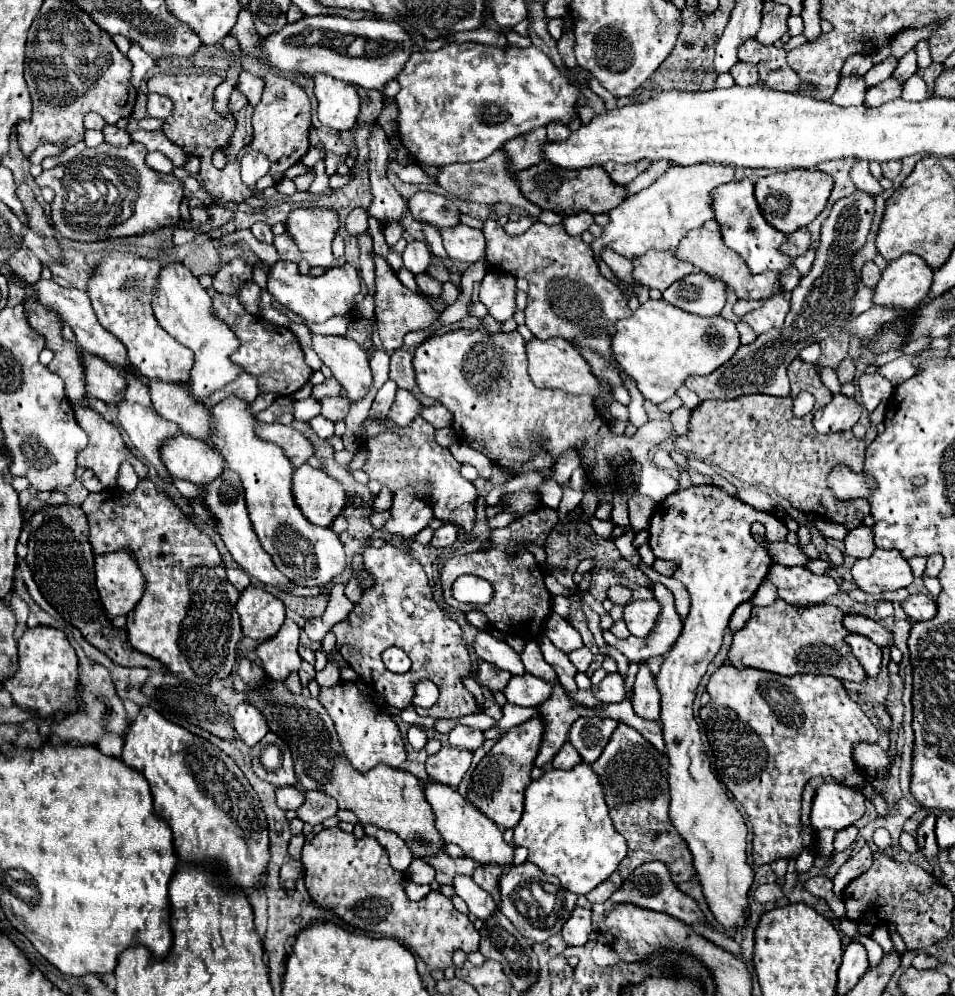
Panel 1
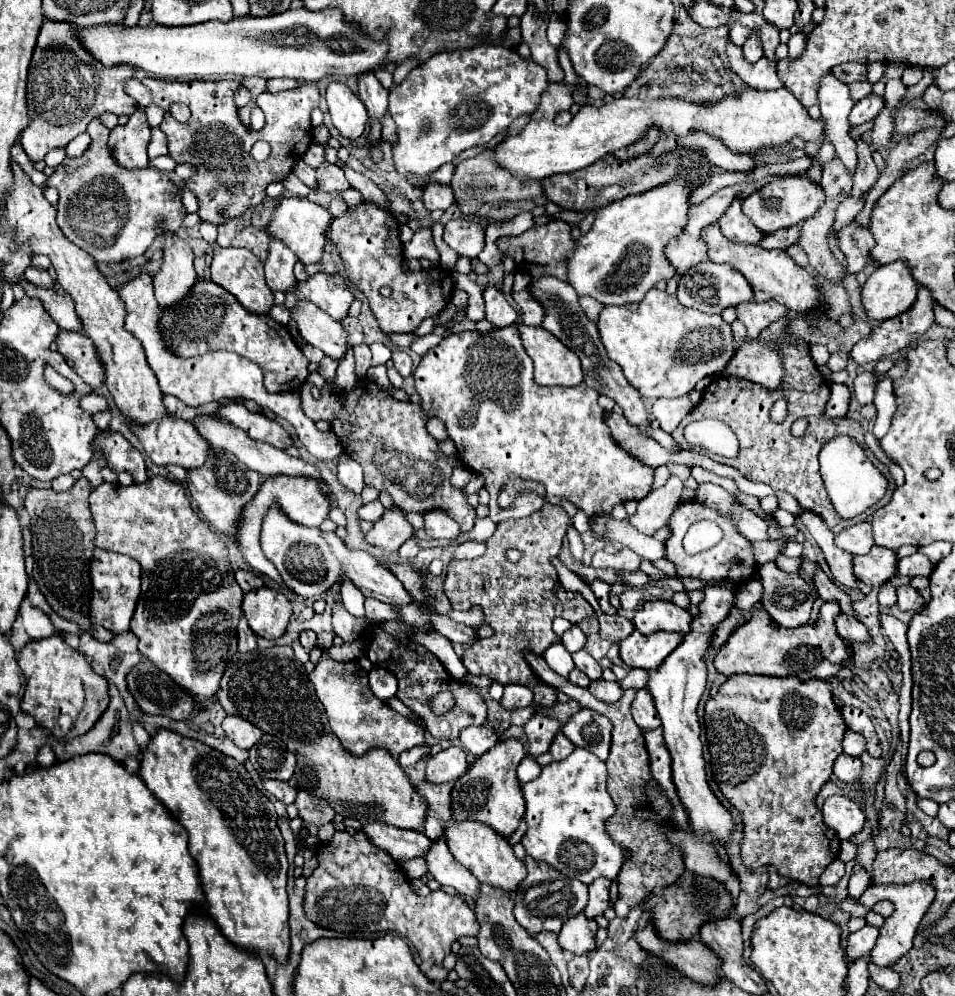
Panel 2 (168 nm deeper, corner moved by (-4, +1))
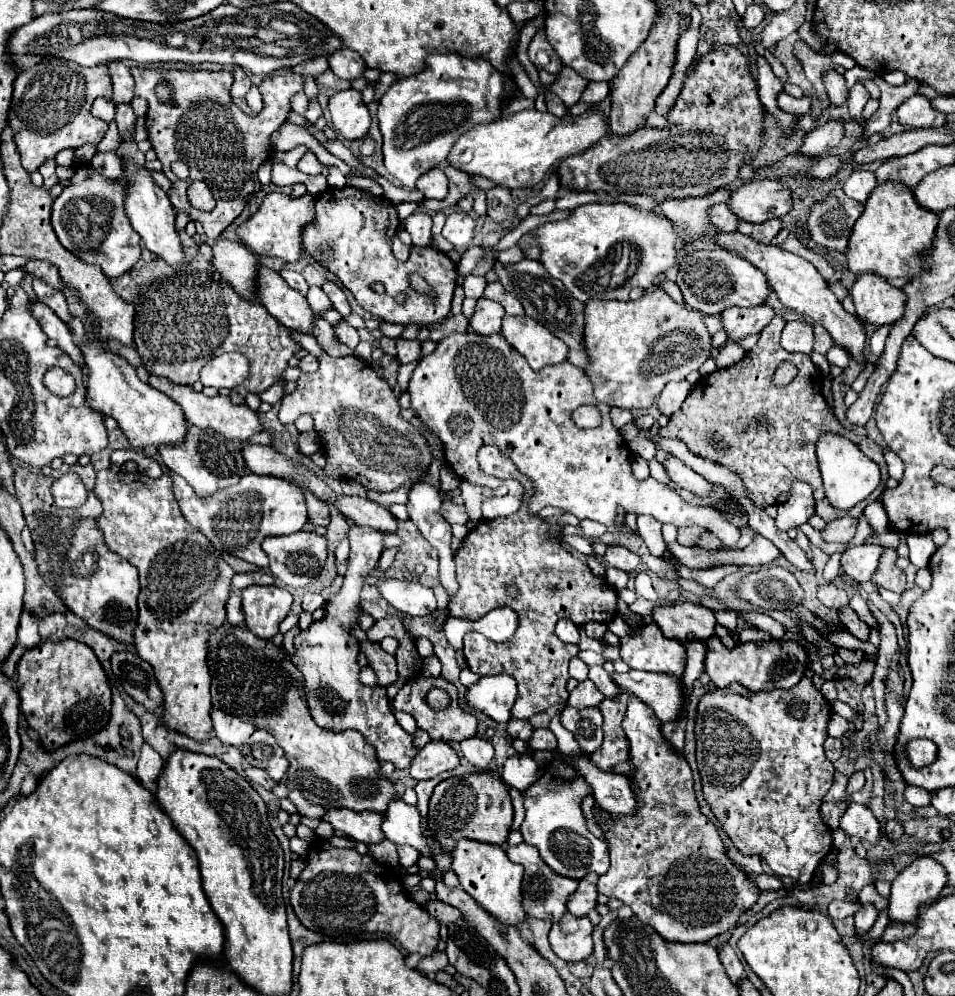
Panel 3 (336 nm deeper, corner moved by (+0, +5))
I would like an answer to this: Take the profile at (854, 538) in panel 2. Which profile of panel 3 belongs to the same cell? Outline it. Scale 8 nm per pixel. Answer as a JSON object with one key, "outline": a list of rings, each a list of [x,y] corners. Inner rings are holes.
{"outline":[[[844,516],[844,518],[832,520],[830,524],[826,524],[822,536],[824,536],[826,542],[846,544],[846,542],[850,542],[854,538],[856,528],[858,528],[858,520],[856,518],[850,518],[850,516]]]}

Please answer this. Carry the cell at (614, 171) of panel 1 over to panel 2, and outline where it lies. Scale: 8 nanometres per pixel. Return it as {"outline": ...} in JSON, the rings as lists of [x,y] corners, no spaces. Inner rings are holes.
{"outline":[[[650,126],[650,132],[646,132],[646,134],[640,138],[640,142],[634,142],[634,144],[622,148],[622,150],[616,150],[614,156],[620,158],[620,160],[630,160],[630,158],[648,154],[648,152],[652,150],[652,146],[658,142],[658,136],[660,136],[658,130],[660,130],[658,126]]]}

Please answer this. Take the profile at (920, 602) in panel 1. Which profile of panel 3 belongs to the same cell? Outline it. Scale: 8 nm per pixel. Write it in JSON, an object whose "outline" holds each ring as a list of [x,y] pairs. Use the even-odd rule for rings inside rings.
{"outline":[[[884,548],[884,554],[880,558],[880,566],[876,570],[876,574],[872,576],[872,582],[886,588],[886,590],[892,590],[896,594],[902,594],[906,590],[906,576],[902,574],[902,570],[898,570],[894,566],[894,560],[896,560],[896,550],[892,548]]]}

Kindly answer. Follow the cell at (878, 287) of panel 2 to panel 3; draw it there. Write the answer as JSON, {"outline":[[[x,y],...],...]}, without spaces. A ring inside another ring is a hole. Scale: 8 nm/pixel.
{"outline":[[[862,274],[854,282],[850,296],[856,306],[856,316],[870,324],[888,324],[902,318],[906,296],[878,274]]]}

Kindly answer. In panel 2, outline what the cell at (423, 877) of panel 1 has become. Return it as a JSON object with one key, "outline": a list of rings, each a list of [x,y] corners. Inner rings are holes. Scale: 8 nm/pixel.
{"outline":[[[414,858],[414,860],[404,862],[404,864],[402,864],[402,870],[406,872],[406,876],[408,876],[410,880],[420,878],[420,876],[424,876],[424,874],[428,872],[428,870],[426,870],[426,864],[422,862],[422,858]]]}

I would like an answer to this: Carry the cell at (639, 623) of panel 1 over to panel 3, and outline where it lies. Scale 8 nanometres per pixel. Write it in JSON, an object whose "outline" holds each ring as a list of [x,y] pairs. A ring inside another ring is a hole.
{"outline":[[[694,602],[660,606],[652,612],[652,618],[666,638],[692,642],[692,640],[708,640],[710,636],[714,636],[716,626],[714,612]]]}

